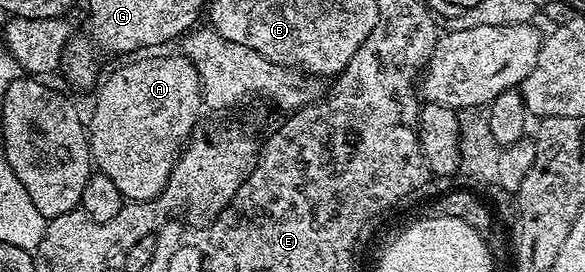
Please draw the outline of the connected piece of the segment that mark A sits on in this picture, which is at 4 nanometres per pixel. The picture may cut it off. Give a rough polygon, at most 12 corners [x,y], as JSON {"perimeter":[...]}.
{"perimeter":[[184,54],[125,61],[88,120],[92,162],[155,199],[203,112]]}

